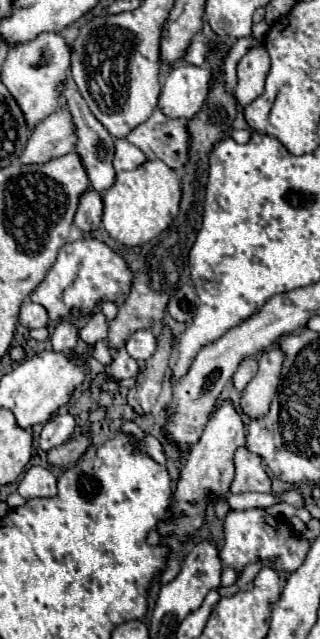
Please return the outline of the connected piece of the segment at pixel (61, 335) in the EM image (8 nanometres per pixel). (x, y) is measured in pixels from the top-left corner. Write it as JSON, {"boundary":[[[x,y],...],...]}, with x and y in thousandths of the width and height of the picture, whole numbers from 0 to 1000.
{"boundary":[[[206,496],[175,509],[169,521],[156,524],[156,540],[175,549],[200,549],[200,552],[225,552],[231,543],[244,537],[244,512],[225,509]]]}

